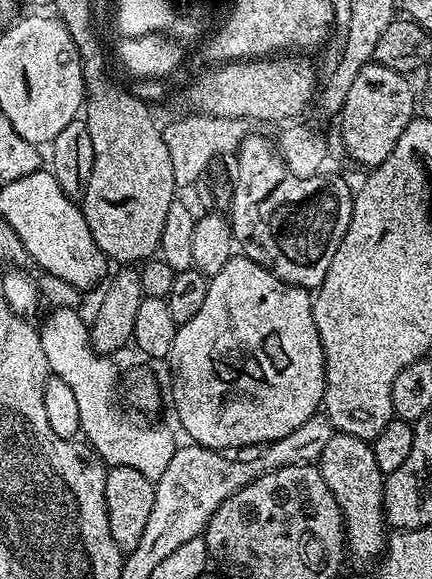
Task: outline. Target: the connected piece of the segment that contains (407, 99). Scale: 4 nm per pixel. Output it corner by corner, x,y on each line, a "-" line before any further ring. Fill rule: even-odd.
370,62
359,70
358,77
348,91
339,115
341,122
341,144
345,152
365,170
380,166
395,150
399,134
415,119
413,112
413,88
409,85
410,77
393,69
388,69
376,62

